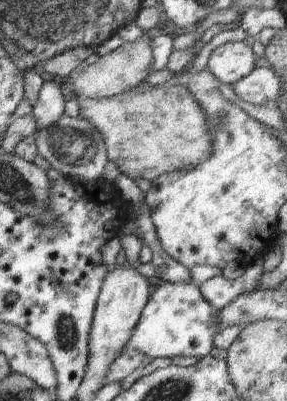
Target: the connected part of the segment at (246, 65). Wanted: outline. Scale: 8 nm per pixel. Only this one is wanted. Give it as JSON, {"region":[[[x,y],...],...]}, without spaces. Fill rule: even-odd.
{"region":[[[243,40],[221,44],[210,54],[207,68],[221,83],[231,86],[256,68],[251,48]]]}

